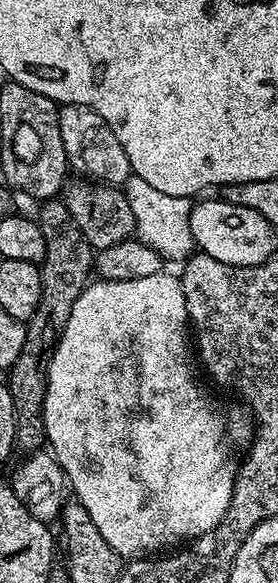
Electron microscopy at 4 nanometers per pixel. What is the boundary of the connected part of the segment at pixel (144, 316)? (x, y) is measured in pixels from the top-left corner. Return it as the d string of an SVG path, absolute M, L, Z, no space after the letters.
M162 272L155 276L143 276L143 280L93 280L82 290L79 300L75 300L75 308L71 308L71 316L67 316L67 324L53 350L49 372L45 376L47 392L45 404L41 407L41 415L45 421L45 440L53 457L63 468L76 501L81 502L83 508L87 508L103 540L107 540L107 544L111 544L111 548L115 548L115 552L120 554L122 559L136 560L142 556L153 556L164 551L161 549L172 542L184 543L206 534L215 528L215 524L219 524L219 520L223 520L231 504L231 492L239 469L239 455L250 445L255 430L251 425L250 415L244 409L241 411L237 406L224 406L215 395L209 394L200 377L202 378L202 375L195 361L195 350L191 345L187 300L183 296L181 280L176 273Z

